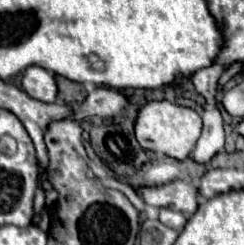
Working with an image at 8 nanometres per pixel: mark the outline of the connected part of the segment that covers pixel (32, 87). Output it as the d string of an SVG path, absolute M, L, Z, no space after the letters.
M28 67L22 77L22 87L30 97L40 99L44 103L54 103L58 97L54 77L42 67Z

